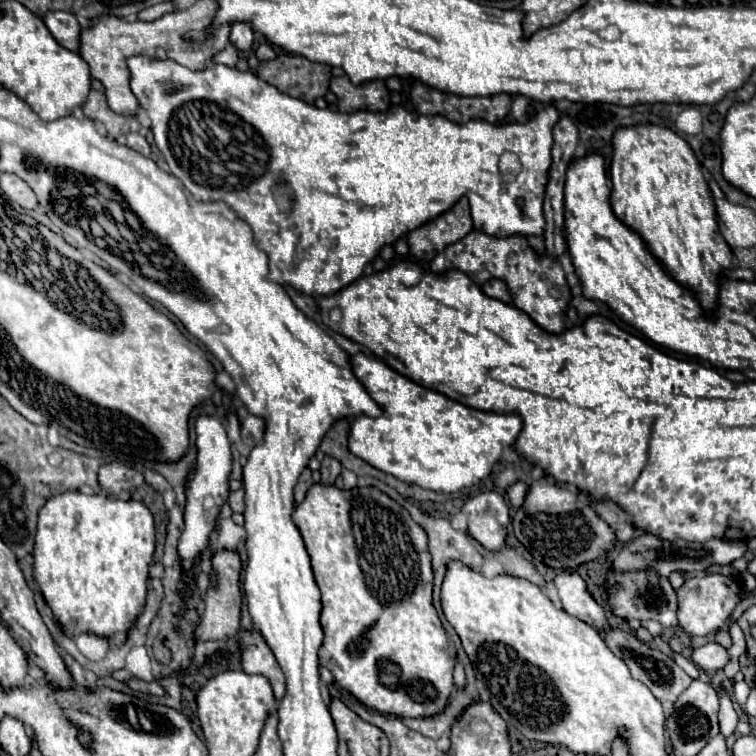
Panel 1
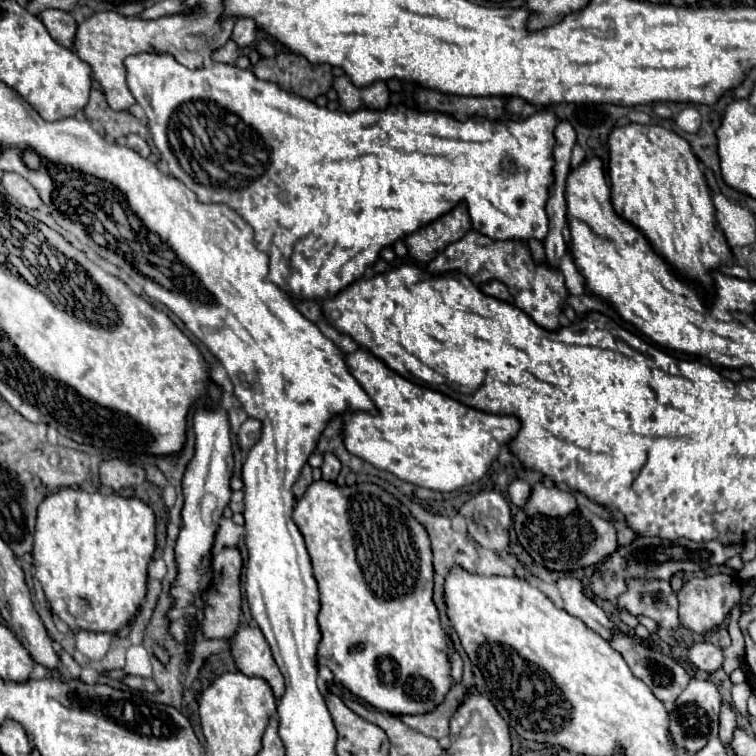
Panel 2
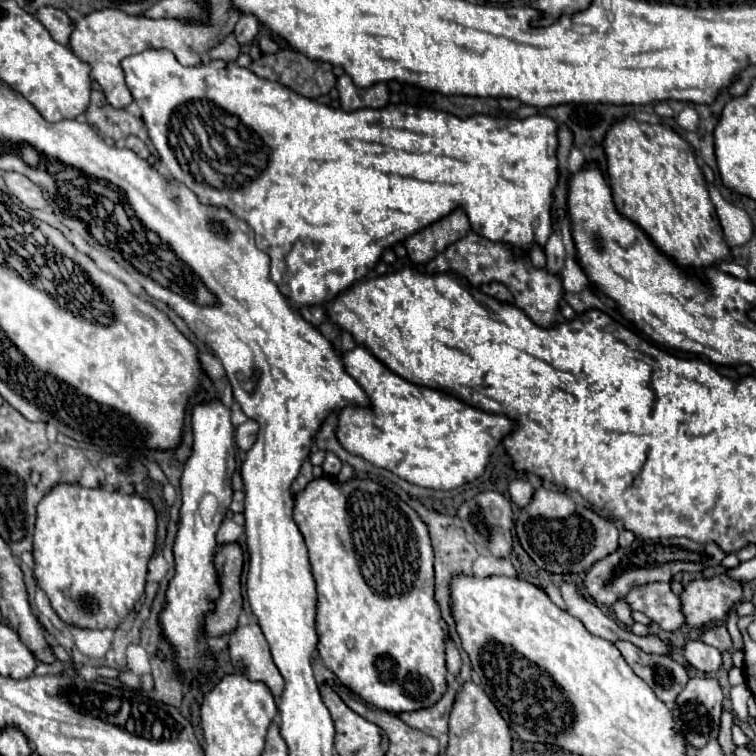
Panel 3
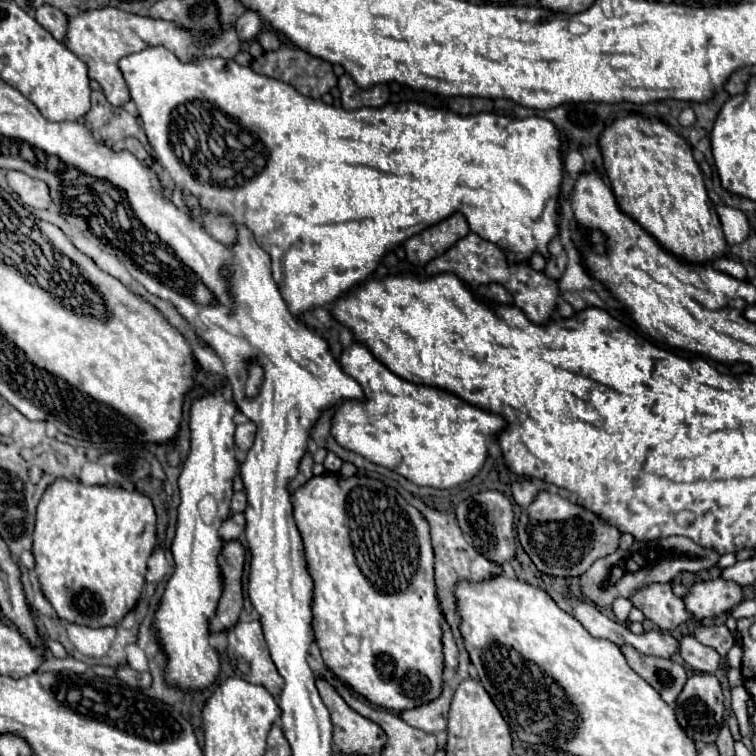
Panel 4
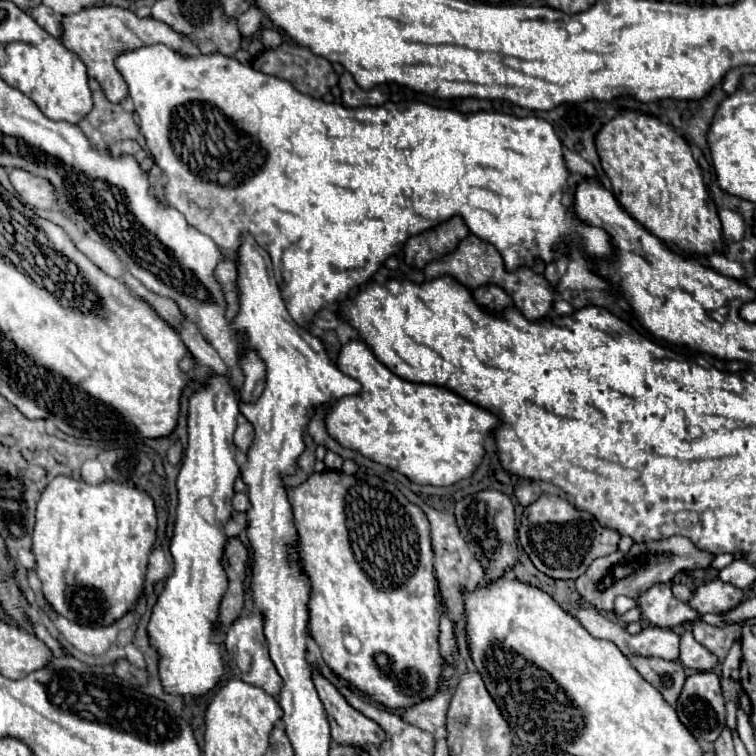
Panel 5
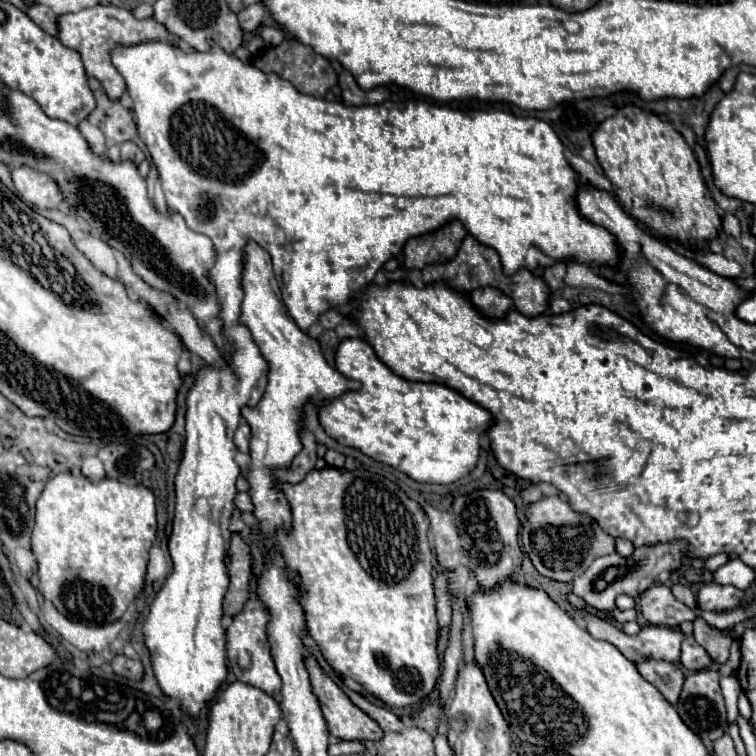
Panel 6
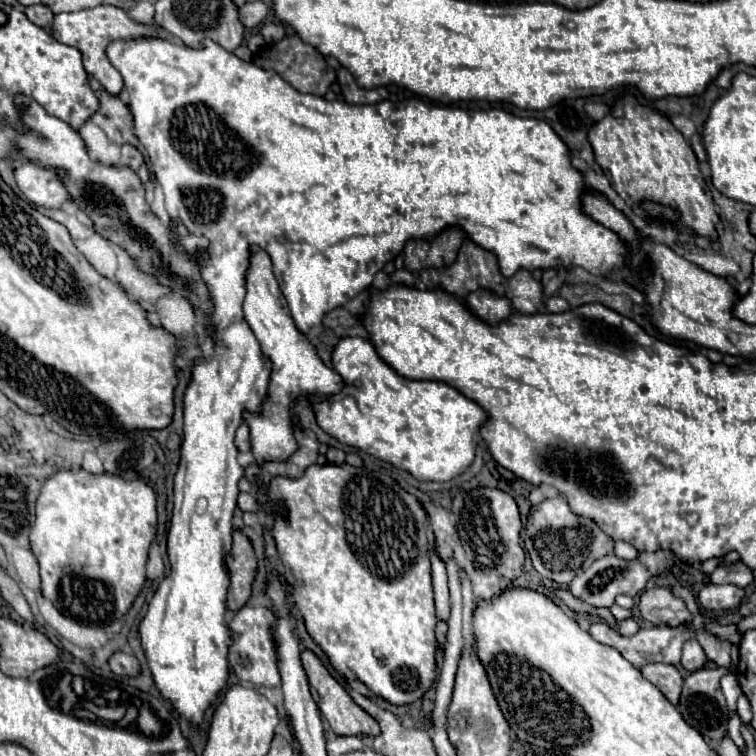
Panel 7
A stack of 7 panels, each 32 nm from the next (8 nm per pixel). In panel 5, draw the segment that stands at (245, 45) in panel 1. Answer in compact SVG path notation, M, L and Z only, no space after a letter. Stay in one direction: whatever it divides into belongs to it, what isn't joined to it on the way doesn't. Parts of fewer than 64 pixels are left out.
M250 6L244 14L238 16L238 28L242 32L242 36L252 36L260 30L260 22L262 22L264 12L258 6Z

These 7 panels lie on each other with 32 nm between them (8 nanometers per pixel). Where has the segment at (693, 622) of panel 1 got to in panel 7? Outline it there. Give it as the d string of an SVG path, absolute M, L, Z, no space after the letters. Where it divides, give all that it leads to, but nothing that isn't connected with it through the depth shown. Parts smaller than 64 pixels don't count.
M706 584L700 590L698 600L706 610L728 612L728 610L736 610L738 604L742 604L744 596L746 596L744 588L736 584Z

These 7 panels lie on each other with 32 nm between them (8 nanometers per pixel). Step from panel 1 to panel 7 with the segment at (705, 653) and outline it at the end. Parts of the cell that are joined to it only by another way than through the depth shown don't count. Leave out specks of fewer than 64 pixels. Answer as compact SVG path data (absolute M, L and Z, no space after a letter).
M688 640L686 644L684 644L684 652L682 652L682 662L680 662L680 666L684 668L684 670L688 670L688 672L694 672L694 670L698 670L698 668L702 668L706 664L706 654L704 654L704 650L702 650L702 646L698 644L698 640Z

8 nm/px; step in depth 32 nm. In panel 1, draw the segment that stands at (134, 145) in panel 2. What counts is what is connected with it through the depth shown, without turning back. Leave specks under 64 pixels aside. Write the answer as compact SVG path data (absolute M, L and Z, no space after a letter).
M128 134L128 146L134 148L136 152L140 152L142 156L150 156L150 144L140 134Z

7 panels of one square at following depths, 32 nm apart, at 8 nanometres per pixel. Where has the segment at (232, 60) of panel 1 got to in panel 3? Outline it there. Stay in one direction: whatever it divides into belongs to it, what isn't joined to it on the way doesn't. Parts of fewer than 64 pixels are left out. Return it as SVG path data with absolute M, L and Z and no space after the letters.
M228 34L220 44L216 44L208 52L210 58L220 58L220 60L236 60L238 54L240 54L240 44L238 44L234 34Z

